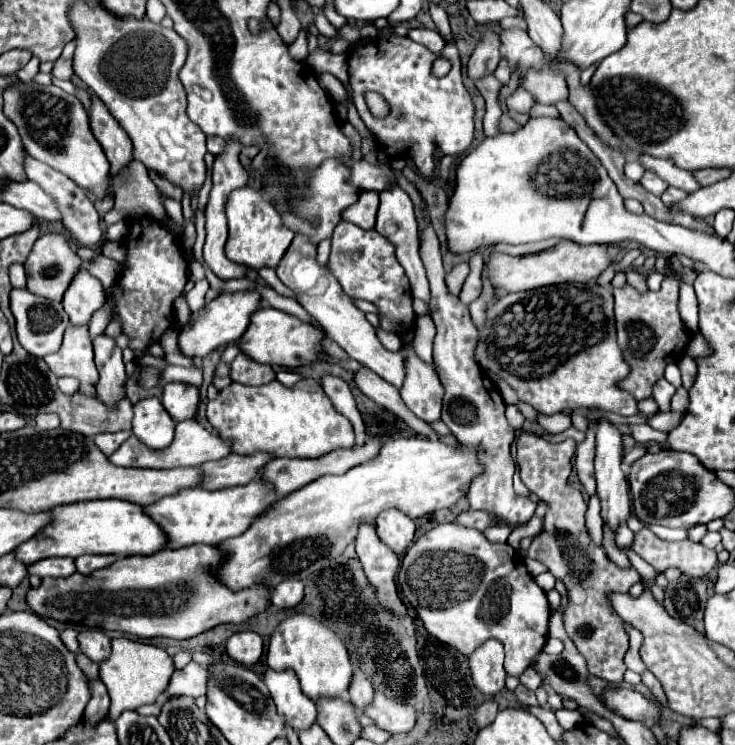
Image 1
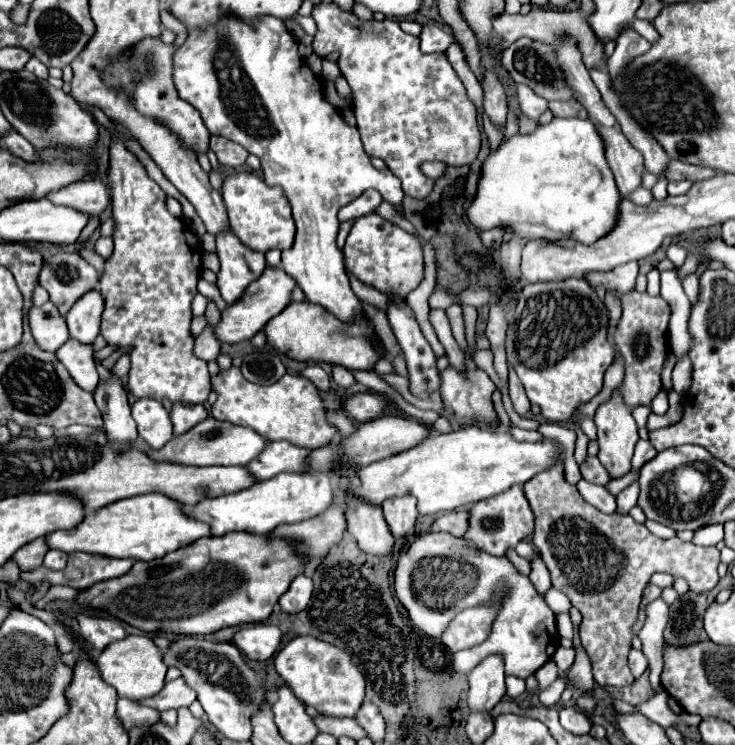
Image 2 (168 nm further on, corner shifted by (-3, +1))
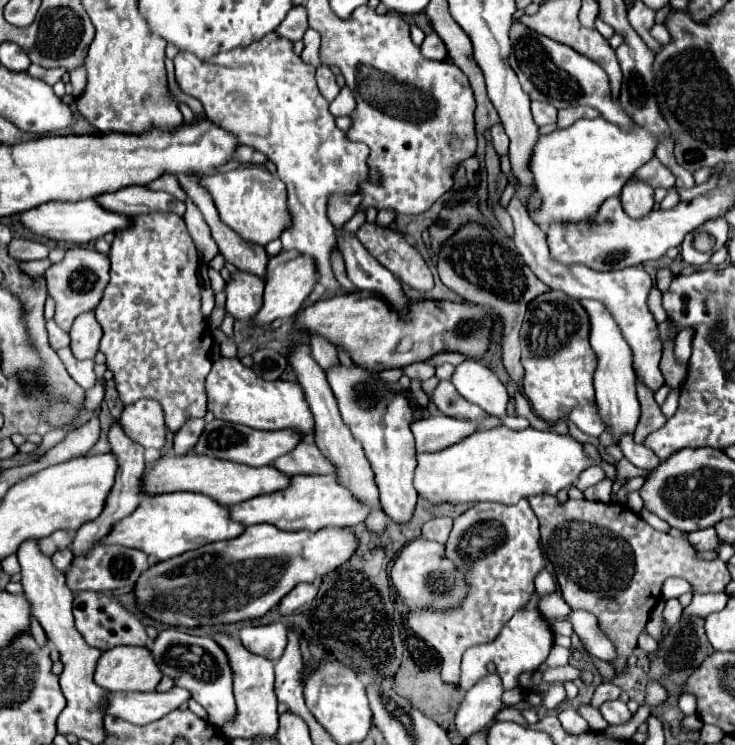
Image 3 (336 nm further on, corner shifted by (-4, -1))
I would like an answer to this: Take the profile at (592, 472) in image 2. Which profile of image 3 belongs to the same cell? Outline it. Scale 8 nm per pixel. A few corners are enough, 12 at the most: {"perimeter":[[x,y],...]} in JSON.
{"perimeter":[[609,477],[585,491],[589,501],[609,501]]}

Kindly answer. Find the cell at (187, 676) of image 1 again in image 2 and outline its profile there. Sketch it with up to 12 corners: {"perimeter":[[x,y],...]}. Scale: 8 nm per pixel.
{"perimeter":[[182,679],[166,683],[158,695],[140,701],[158,711],[188,707],[194,689]]}

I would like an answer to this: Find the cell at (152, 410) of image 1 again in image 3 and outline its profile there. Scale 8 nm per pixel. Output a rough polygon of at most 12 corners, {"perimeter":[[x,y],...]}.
{"perimeter":[[141,399],[123,409],[121,421],[133,441],[163,449],[161,405]]}

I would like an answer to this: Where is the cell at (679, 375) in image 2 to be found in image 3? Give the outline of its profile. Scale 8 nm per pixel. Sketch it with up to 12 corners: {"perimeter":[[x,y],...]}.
{"perimeter":[[681,329],[675,337],[675,359],[681,365],[691,357],[691,331]]}

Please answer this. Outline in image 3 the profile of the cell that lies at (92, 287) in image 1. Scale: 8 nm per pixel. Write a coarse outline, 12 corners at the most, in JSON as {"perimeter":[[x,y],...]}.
{"perimeter":[[93,311],[81,313],[69,331],[77,359],[93,359],[101,325]]}

